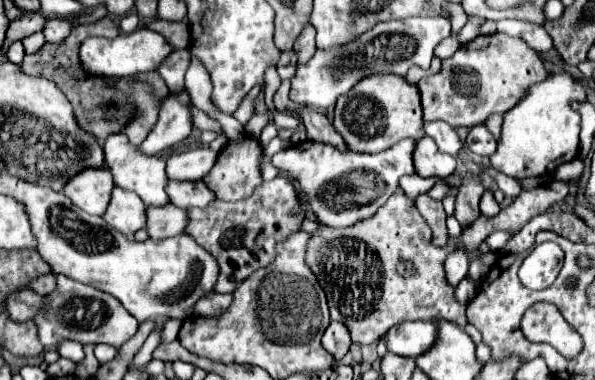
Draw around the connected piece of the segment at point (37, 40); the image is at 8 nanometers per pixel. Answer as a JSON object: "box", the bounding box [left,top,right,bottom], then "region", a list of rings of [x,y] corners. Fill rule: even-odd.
{"box":[23,32,45,52],"region":[[[37,32],[37,34],[31,34],[27,38],[23,38],[23,46],[25,46],[25,52],[37,52],[41,46],[45,44],[45,36],[43,32]]]}

